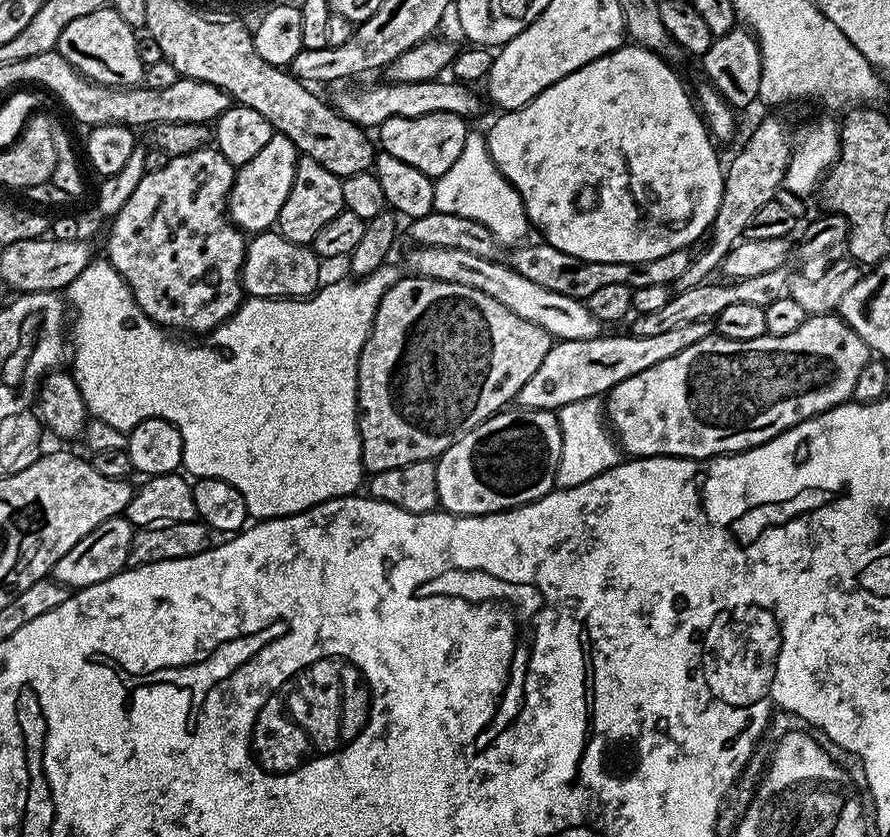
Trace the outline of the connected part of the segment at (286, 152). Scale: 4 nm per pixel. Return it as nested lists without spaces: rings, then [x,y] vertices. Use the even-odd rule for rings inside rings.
[[[274,134],[250,162],[236,168],[236,177],[228,195],[228,218],[245,234],[269,231],[279,221],[282,202],[294,182],[298,153],[290,138]]]

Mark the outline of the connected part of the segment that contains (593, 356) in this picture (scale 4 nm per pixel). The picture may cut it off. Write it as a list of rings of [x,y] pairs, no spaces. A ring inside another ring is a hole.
[[[705,318],[698,322],[686,322],[682,326],[674,326],[674,330],[666,330],[663,334],[651,338],[631,334],[625,336],[601,334],[589,340],[556,340],[546,358],[542,358],[542,366],[534,370],[534,375],[516,395],[515,403],[522,408],[558,410],[582,398],[603,397],[611,392],[614,386],[618,386],[618,382],[626,382],[626,378],[634,378],[634,374],[642,374],[642,370],[650,370],[650,366],[658,366],[658,362],[674,358],[674,354],[682,354],[686,346],[702,342],[702,338],[713,335],[713,332],[713,321]]]

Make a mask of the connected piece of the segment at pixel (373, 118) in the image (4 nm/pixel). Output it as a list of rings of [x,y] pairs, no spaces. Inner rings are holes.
[[[443,79],[423,80],[422,82],[383,82],[369,88],[344,88],[334,99],[334,107],[347,120],[365,130],[379,129],[382,122],[390,118],[422,118],[422,114],[445,112],[473,118],[480,112],[480,96],[463,82],[443,84]]]

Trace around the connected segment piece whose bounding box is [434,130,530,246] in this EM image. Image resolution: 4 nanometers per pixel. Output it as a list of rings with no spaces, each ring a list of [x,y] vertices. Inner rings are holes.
[[[469,131],[462,154],[454,161],[454,166],[446,174],[435,177],[434,209],[446,214],[458,214],[482,222],[490,230],[497,245],[516,246],[530,232],[528,215],[522,198],[514,185],[496,169],[496,164],[488,153],[488,142],[483,131]]]

